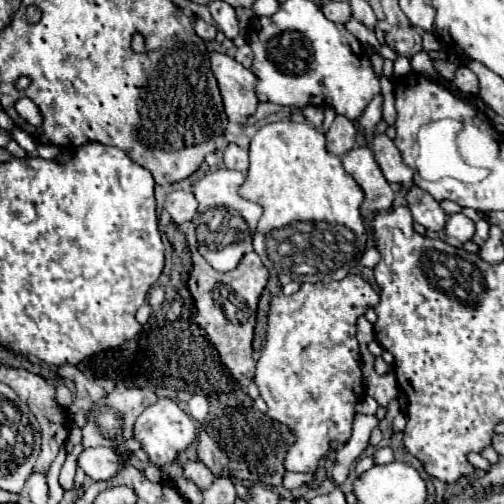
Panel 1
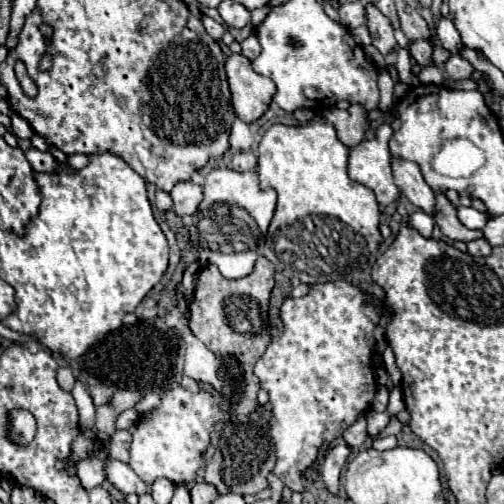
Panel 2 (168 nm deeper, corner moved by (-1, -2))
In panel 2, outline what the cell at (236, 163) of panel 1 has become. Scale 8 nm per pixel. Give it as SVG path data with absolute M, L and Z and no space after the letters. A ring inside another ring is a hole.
M238 152L232 158L232 170L236 172L250 172L256 170L256 166L258 166L258 158L254 152Z

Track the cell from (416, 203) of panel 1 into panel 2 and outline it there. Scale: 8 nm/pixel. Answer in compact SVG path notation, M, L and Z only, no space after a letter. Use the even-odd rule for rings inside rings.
M438 192L436 196L438 196L438 212L434 212L432 218L440 226L444 236L448 236L450 240L462 240L462 242L478 240L484 236L482 230L470 230L458 220L456 206L442 192Z

